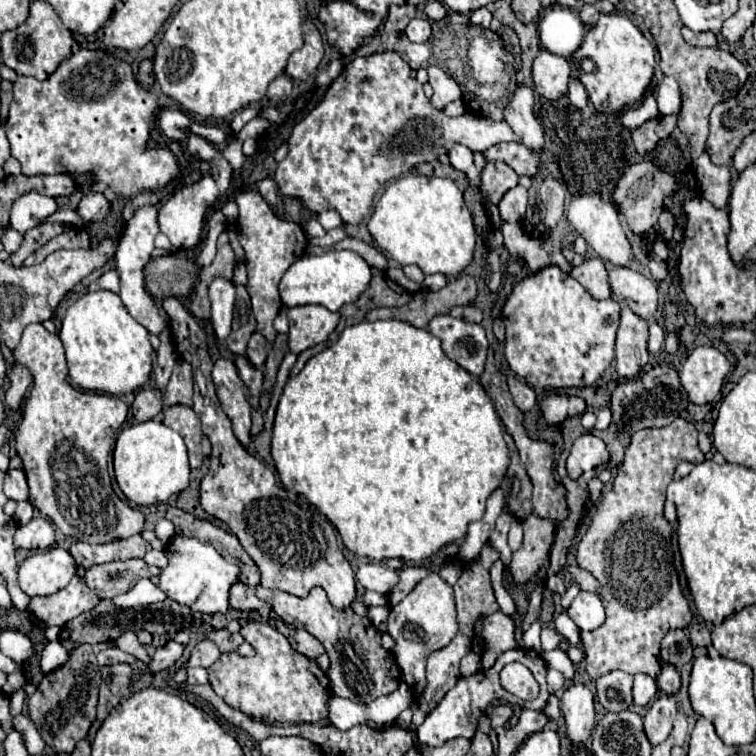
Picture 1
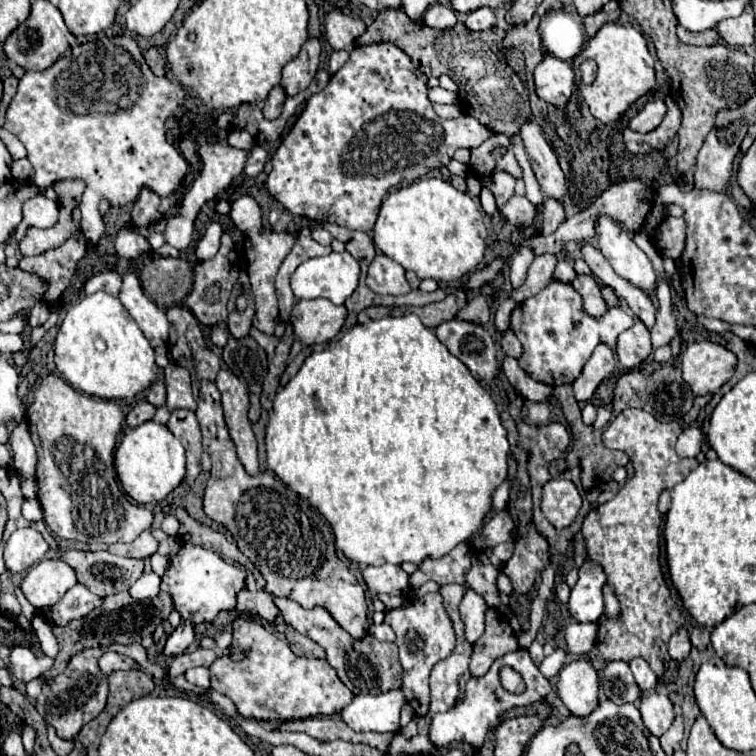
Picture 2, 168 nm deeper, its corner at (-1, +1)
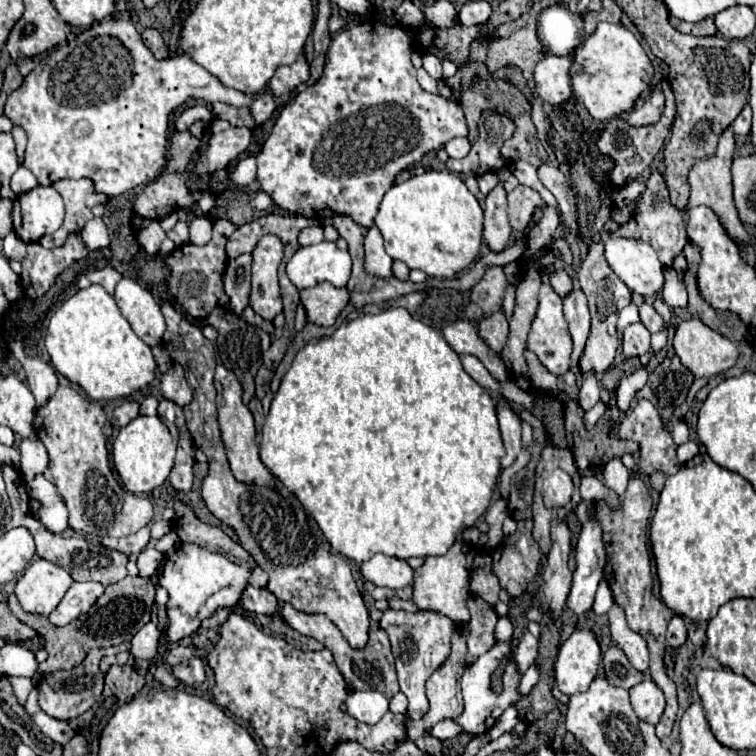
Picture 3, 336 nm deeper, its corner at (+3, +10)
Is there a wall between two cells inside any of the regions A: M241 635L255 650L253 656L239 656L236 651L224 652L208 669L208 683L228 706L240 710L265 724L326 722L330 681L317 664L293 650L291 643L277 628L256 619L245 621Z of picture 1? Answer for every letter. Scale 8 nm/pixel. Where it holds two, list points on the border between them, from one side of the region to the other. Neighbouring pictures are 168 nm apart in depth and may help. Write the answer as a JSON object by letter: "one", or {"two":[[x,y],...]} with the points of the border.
{"A":"one"}

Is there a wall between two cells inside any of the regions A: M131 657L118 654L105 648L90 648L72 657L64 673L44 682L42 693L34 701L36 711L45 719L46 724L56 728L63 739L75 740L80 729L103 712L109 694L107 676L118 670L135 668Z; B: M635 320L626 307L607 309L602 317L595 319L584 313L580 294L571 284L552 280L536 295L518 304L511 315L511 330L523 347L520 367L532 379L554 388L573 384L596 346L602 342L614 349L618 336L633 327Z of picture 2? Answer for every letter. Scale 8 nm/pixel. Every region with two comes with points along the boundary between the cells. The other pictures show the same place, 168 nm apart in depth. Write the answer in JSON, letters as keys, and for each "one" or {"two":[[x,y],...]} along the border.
{"A":{"two":[[106,650],[99,657],[98,666],[107,675]]},"B":"one"}

